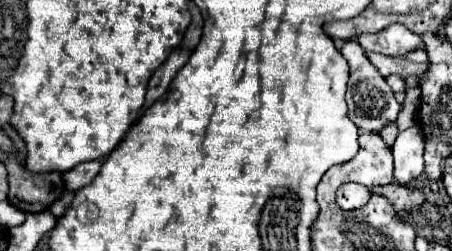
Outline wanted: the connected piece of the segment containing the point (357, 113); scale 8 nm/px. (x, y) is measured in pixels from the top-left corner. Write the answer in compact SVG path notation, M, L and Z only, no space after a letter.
M349 40L341 48L341 52L351 66L351 76L349 76L349 84L347 84L347 106L349 106L351 122L363 132L379 132L387 124L393 124L397 120L401 106L395 102L393 92L387 86L385 78L375 70L375 66L371 64L371 60L363 52L363 48L357 44L357 40Z

